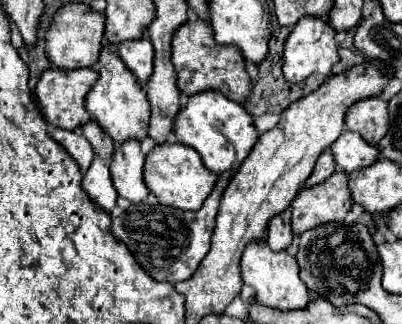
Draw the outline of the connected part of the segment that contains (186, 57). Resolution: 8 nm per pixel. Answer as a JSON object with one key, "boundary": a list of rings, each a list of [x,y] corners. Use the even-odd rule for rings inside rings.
{"boundary":[[[199,18],[195,22],[181,24],[181,28],[177,28],[173,36],[171,50],[173,50],[173,66],[177,70],[177,84],[183,94],[193,96],[201,90],[217,90],[229,100],[239,104],[249,98],[251,78],[245,72],[245,60],[241,50],[235,44],[219,46],[213,40],[213,30],[209,22]]]}

